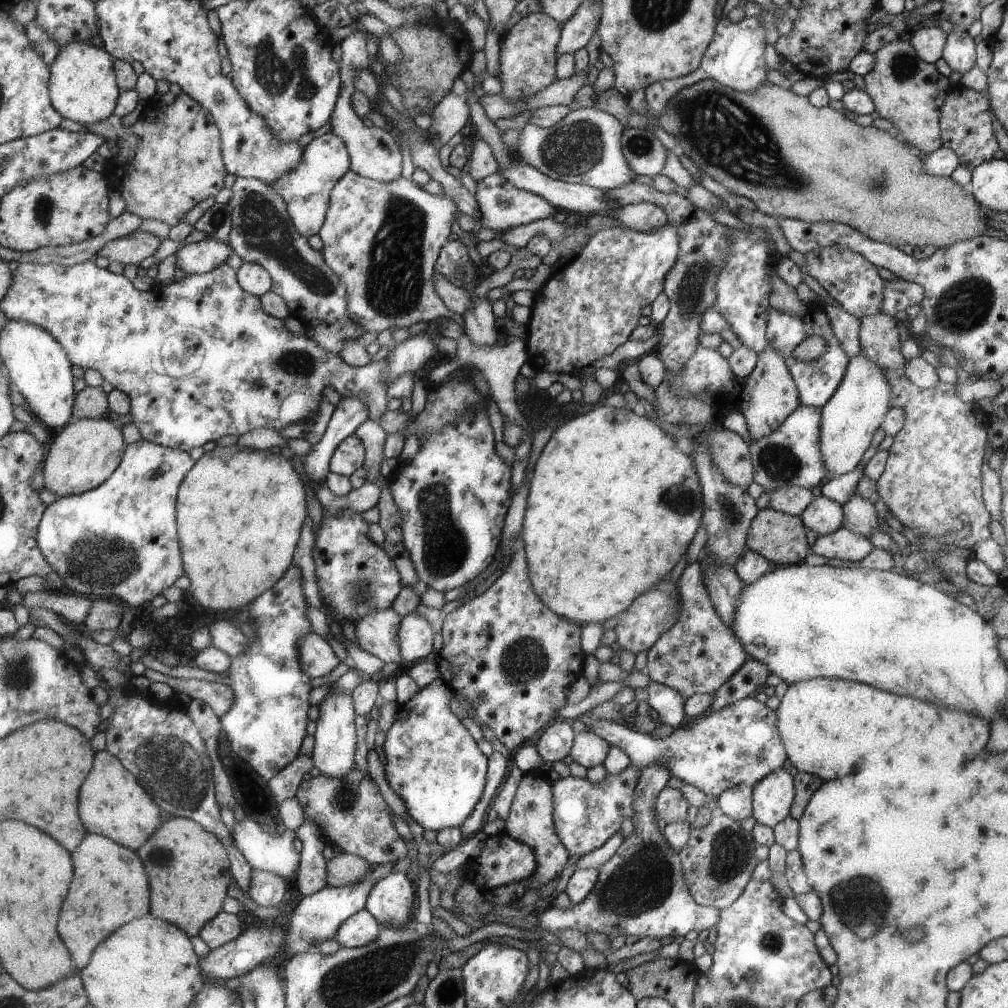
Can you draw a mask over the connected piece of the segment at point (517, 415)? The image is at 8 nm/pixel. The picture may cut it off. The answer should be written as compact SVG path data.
M466 333L455 341L458 344L458 350L456 356L453 357L454 364L456 366L470 364L470 366L476 366L482 372L482 376L486 378L486 384L490 388L491 398L496 402L503 416L503 422L520 424L522 427L527 426L528 419L520 412L520 406L518 406L518 400L516 400L516 376L520 373L522 365L529 360L526 339L515 338L510 344L494 345L490 348L488 346L476 346L474 342L470 342Z

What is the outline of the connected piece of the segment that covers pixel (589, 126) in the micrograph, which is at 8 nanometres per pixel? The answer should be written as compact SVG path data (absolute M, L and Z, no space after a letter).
M574 106L570 114L554 126L524 123L516 142L516 153L525 163L552 180L588 185L604 191L614 190L635 182L635 171L628 166L627 156L623 154L624 129L614 115L595 107L578 109Z

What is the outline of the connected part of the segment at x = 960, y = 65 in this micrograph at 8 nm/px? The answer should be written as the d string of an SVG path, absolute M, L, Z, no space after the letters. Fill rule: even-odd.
M953 30L947 35L943 58L952 71L963 76L976 66L976 45L967 32Z

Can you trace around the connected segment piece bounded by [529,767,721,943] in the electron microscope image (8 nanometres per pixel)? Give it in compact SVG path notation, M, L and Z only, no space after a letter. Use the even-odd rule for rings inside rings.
M651 767L641 772L635 787L634 832L620 844L616 854L598 868L599 877L595 889L583 902L570 904L566 910L550 905L530 918L538 930L530 931L529 938L541 936L541 931L558 933L573 929L616 939L618 936L650 937L658 940L671 936L686 937L691 931L712 929L719 922L720 911L702 907L695 902L683 874L683 862L679 852L668 842L662 830L656 826L653 805L665 788L670 774L665 767Z

